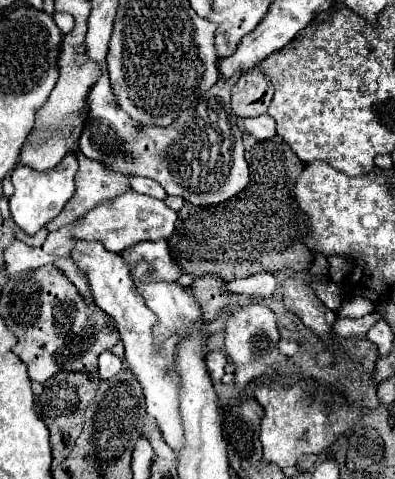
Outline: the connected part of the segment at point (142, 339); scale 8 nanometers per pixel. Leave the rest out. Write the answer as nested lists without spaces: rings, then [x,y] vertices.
[[[83,239],[73,241],[71,259],[77,265],[77,269],[85,275],[95,303],[115,319],[125,345],[125,361],[143,389],[147,413],[157,421],[165,443],[177,451],[177,445],[181,445],[181,419],[177,413],[177,381],[173,381],[173,377],[167,375],[169,361],[163,361],[165,357],[157,357],[157,353],[153,353],[155,317],[153,311],[145,307],[143,297],[139,297],[139,293],[133,289],[133,281],[129,279],[129,265],[123,261],[121,255],[107,251],[101,241],[83,241]]]

